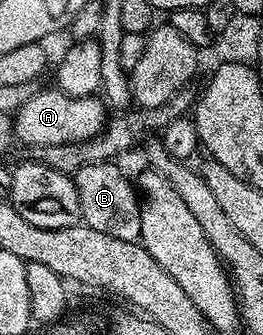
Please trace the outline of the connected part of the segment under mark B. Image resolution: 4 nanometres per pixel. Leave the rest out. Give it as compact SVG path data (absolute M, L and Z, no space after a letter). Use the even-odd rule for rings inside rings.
M115 161L89 163L89 167L81 167L73 175L79 215L82 224L93 227L93 231L101 231L104 235L113 235L113 239L139 241L141 235L141 207L136 186L123 174L123 169Z

